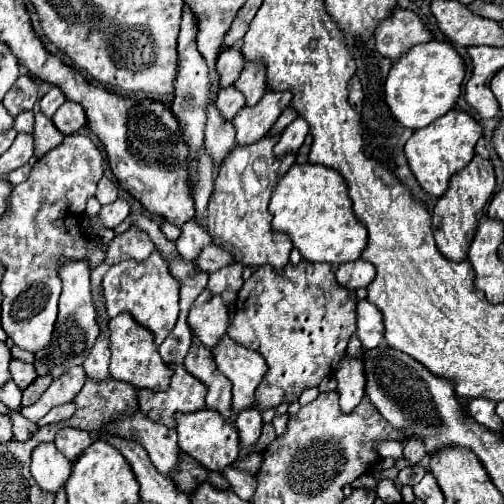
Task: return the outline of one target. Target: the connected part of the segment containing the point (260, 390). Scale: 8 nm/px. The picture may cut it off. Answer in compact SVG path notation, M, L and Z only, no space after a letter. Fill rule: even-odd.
M304 260L300 262L300 266L288 264L288 268L284 268L282 272L274 272L274 270L268 268L268 266L254 270L254 274L244 282L242 290L238 292L238 300L236 300L236 304L234 304L234 318L232 318L230 328L228 328L228 336L230 336L234 342L238 342L238 344L242 344L242 346L246 346L246 348L250 348L250 350L256 350L258 354L264 356L264 360L266 360L266 364L268 364L268 372L264 374L260 386L256 388L256 408L258 408L260 412L266 412L266 410L270 410L270 408L278 408L280 404L292 404L292 402L296 402L298 396L300 396L306 388L318 386L318 384L322 382L322 378L326 378L330 372L336 372L336 368L340 366L340 360L342 360L342 356L344 356L344 350L346 350L346 346L348 346L348 342L350 342L350 338L352 338L354 332L356 332L356 294L354 294L352 290L340 288L340 284L336 284L336 278L334 278L334 272L332 272L332 266L330 266L330 264L306 264Z

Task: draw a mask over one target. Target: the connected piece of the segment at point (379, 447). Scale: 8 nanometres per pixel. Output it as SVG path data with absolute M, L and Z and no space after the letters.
M378 440L374 448L380 454L380 458L388 458L388 456L392 456L394 460L402 458L402 442L400 440Z

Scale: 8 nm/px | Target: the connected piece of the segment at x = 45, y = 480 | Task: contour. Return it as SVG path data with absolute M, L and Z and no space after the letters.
M42 442L32 452L32 476L46 492L58 492L68 480L72 462L64 458L54 442Z

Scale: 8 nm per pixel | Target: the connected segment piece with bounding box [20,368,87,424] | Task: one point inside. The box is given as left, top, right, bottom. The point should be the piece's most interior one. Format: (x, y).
(64, 390)

